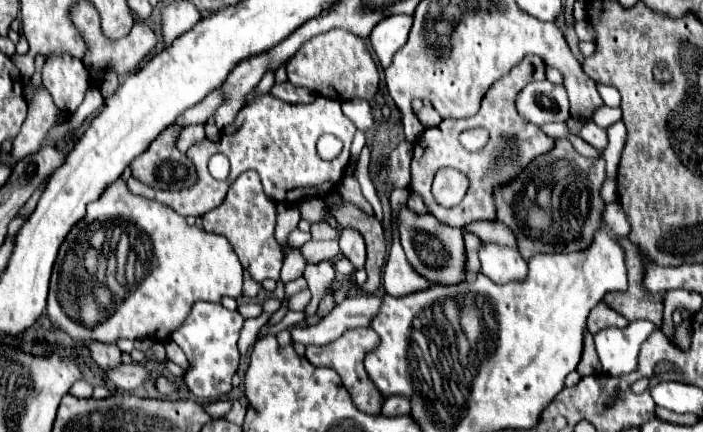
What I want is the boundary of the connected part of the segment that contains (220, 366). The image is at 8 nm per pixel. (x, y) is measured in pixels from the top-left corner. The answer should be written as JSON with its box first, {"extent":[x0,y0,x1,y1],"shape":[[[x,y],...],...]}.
{"extent":[172,301,244,401],"shape":[[[198,301],[194,303],[186,323],[172,335],[174,343],[180,345],[180,349],[186,353],[190,361],[190,367],[186,373],[186,385],[196,397],[204,401],[218,401],[224,393],[232,389],[230,379],[236,373],[238,361],[240,361],[236,343],[240,337],[242,323],[244,323],[244,317],[238,311],[228,311],[220,303]]]}

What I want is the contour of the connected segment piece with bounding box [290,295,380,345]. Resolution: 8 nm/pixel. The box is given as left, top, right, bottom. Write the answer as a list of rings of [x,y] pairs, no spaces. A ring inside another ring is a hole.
[[[350,295],[338,303],[320,323],[316,325],[294,325],[290,335],[294,343],[302,345],[326,345],[350,327],[368,327],[370,317],[378,311],[378,295]]]

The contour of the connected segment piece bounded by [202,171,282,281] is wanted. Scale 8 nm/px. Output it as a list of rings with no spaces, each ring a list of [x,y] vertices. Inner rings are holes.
[[[246,171],[242,173],[232,185],[230,191],[224,199],[224,203],[220,207],[216,207],[214,211],[208,211],[202,217],[202,227],[210,233],[218,233],[224,235],[236,255],[240,257],[240,263],[246,271],[250,271],[250,275],[256,281],[264,281],[264,279],[280,279],[280,269],[282,269],[282,247],[280,243],[274,239],[274,227],[276,227],[276,203],[272,199],[266,199],[266,193],[262,191],[260,179],[256,171]]]

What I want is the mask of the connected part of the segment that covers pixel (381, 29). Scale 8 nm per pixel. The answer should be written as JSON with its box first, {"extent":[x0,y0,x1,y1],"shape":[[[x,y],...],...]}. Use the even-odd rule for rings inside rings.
{"extent":[370,15,412,69],"shape":[[[390,15],[372,29],[370,43],[384,69],[392,63],[394,55],[404,47],[412,21],[412,15]]]}

